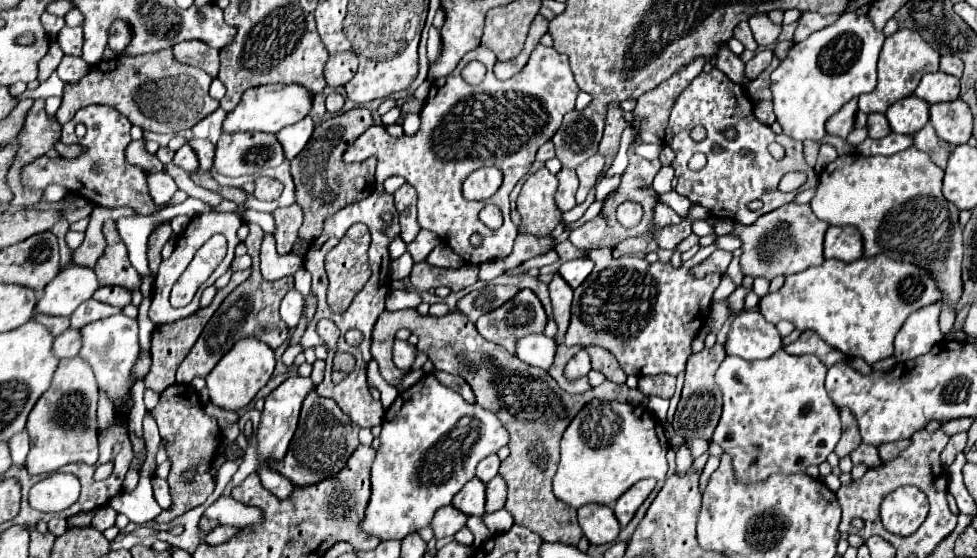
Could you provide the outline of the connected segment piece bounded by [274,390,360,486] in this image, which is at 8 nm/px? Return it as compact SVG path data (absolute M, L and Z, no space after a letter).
M312 390L304 404L300 414L300 424L294 434L294 440L290 442L288 454L284 456L282 464L274 464L274 470L294 484L294 486L312 486L326 478L336 476L348 462L350 454L358 448L358 432L360 428L340 410L340 406L332 398L322 398Z

